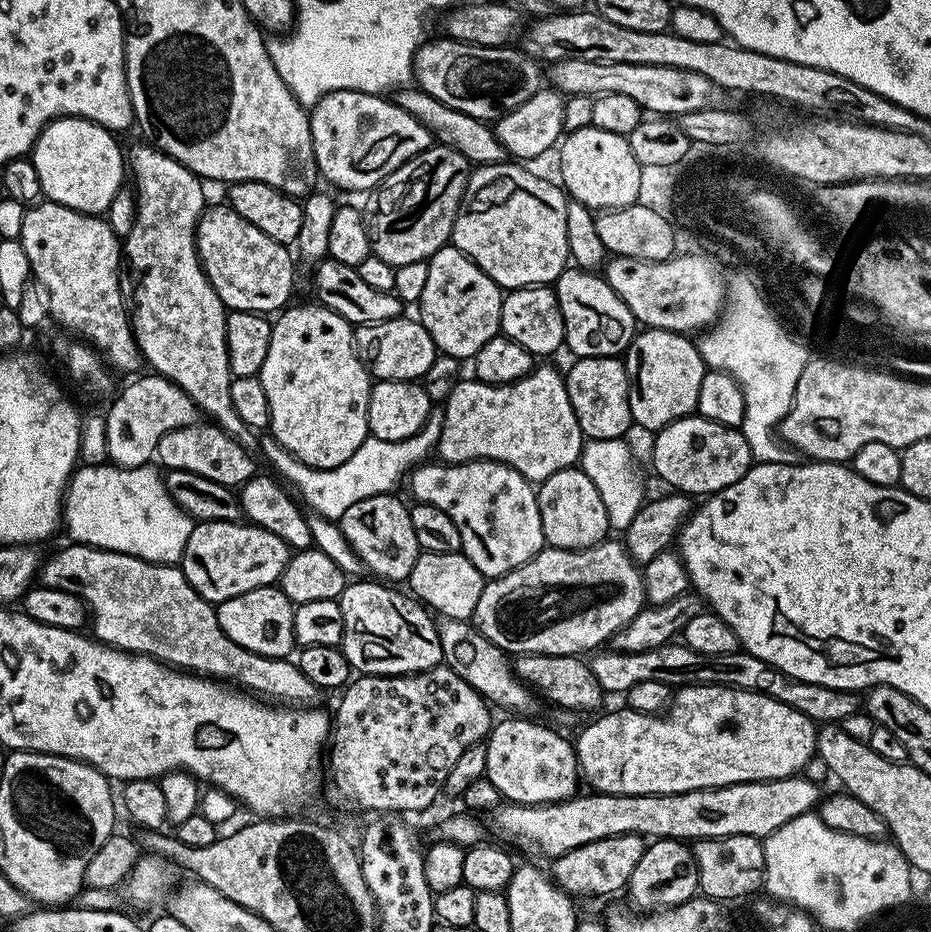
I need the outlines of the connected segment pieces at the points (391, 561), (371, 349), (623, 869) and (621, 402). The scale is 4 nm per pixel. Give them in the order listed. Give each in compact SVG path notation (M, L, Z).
M396 494L365 497L350 506L338 523L342 534L346 534L350 546L358 558L362 558L365 569L373 577L384 582L407 581L410 570L414 570L414 562L422 551L418 538L414 538L414 526L410 523L407 503L404 505Z
M401 314L377 324L361 324L355 329L356 353L376 380L419 381L438 355L434 338L430 338L426 326L419 319L407 320L406 316Z
M634 834L602 838L598 842L578 846L578 850L570 850L555 857L551 861L550 875L556 885L573 898L608 896L611 892L623 893L630 882L630 874L634 874L634 866L638 866L638 858L642 858L645 847L645 837Z
M581 356L575 361L572 369L567 369L568 393L570 406L574 406L574 414L588 440L618 440L625 435L627 428L633 427L628 401L628 375L624 369L623 359L614 356Z

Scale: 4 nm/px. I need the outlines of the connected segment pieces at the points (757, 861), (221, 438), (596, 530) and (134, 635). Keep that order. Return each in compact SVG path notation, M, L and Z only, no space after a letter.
M719 836L698 840L691 845L698 866L699 891L709 900L740 900L751 892L760 892L764 882L766 854L758 836Z
M197 422L185 428L170 430L170 434L166 434L162 442L158 442L155 459L161 460L159 463L165 469L202 474L202 478L210 478L210 482L218 482L233 490L239 489L258 472L252 461L253 453L244 449L235 436L228 435L223 428L212 422Z
M578 466L558 470L550 478L539 481L536 488L538 518L542 518L542 534L547 547L562 550L586 550L609 539L608 515L598 486Z
M68 542L61 552L56 552L52 557L45 559L40 565L38 580L43 587L57 588L58 590L66 590L70 594L74 594L78 598L84 600L90 613L90 632L95 639L101 644L108 644L111 648L117 648L123 652L132 652L136 656L149 656L155 660L160 660L167 664L170 668L178 668L185 672L199 674L221 682L231 682L233 685L239 686L243 691L249 694L255 694L257 697L263 698L268 702L279 702L284 706L312 706L317 703L316 700L322 696L321 689L314 686L314 682L310 682L310 678L306 678L306 674L302 674L302 670L291 659L288 658L270 658L262 654L254 654L250 650L246 650L242 646L238 646L238 642L230 642L230 638L226 638L226 634L222 630L222 626L218 626L218 618L216 610L208 601L203 600L194 590L194 586L190 586L190 582L184 577L184 569L175 564L155 564L154 562L146 562L142 558L134 558L130 554L122 554L121 552L111 552L105 548L91 548L89 544L77 544Z

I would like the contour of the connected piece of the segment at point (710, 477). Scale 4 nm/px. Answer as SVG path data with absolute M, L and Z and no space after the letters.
M693 414L683 416L655 433L652 444L652 468L680 494L704 498L721 492L745 476L754 461L748 437L740 428L727 428L710 418Z

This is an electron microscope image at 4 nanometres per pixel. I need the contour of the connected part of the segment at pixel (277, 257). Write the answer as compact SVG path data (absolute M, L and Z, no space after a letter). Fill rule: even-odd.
M220 204L205 207L196 227L196 249L206 278L214 286L225 309L279 313L291 301L288 299L296 280L296 272L292 269L293 253L285 245L274 242L274 238L262 234L258 226L250 226L250 222L233 208Z

